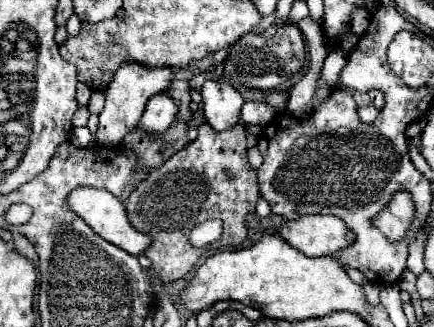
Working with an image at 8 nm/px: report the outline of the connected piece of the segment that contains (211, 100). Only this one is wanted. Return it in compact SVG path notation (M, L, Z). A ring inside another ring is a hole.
M207 79L201 89L201 97L203 117L215 131L225 131L237 125L241 117L241 105L245 103L245 99L235 87L223 81Z

